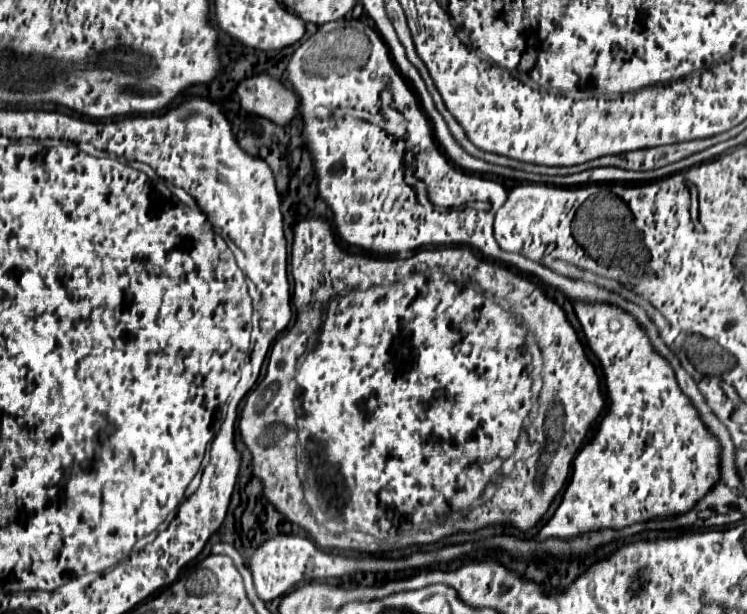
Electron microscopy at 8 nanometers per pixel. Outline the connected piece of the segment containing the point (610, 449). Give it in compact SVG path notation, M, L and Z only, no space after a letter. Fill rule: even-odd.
M574 301L574 313L586 333L592 353L600 361L602 373L606 375L610 409L602 417L590 445L584 445L574 459L572 479L564 491L562 503L552 519L538 531L538 543L548 539L570 541L600 529L620 531L634 523L688 513L720 481L720 441L704 425L694 403L680 391L672 365L652 347L644 327L628 311L612 303ZM608 325L616 325L616 329L610 331Z

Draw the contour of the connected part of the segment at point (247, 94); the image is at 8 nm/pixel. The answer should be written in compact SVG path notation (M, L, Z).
M266 73L244 79L238 85L236 95L244 111L264 117L274 125L286 127L296 117L298 109L296 93Z

